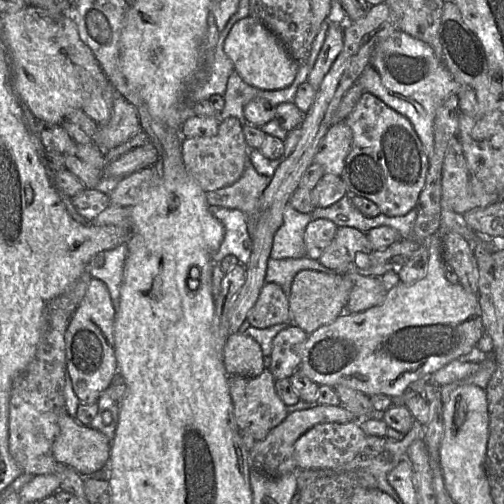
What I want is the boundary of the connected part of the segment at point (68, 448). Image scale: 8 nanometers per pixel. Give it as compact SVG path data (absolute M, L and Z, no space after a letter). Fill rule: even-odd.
M65 405L58 417L58 425L59 433L52 446L52 455L57 462L72 468L80 475L91 475L106 468L110 457L110 442L106 436L71 418L65 410Z

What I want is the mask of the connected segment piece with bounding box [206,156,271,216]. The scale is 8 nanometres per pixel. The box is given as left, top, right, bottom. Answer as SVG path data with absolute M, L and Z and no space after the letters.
M247 156L240 179L229 186L207 192L206 199L209 206L236 209L248 216L255 210L270 180L271 177L257 173Z

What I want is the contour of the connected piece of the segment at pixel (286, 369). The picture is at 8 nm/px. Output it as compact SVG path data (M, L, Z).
M290 325L273 338L272 353L267 370L275 381L289 379L298 370L307 337L305 331L295 325Z

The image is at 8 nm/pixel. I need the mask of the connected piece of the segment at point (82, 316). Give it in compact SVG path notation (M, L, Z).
M92 278L64 335L66 372L80 404L97 403L116 373L114 317L115 310L105 284Z

